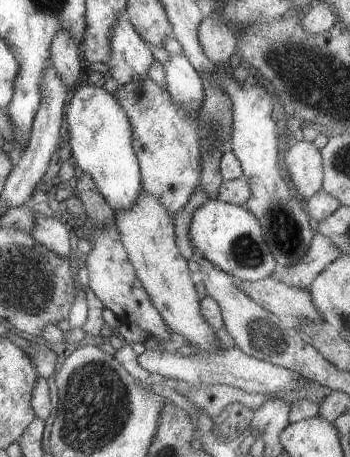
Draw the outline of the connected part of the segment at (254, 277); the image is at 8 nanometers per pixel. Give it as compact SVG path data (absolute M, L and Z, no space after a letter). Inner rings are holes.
M208 199L194 211L188 236L191 246L203 257L241 281L258 281L271 276L277 268L259 220L245 205Z

